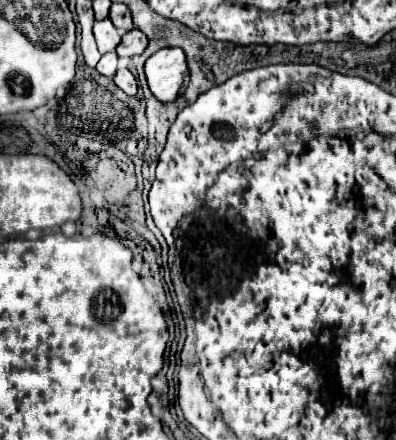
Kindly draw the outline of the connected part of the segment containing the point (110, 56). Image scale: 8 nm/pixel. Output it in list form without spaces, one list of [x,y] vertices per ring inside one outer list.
[[[112,51],[112,53],[104,53],[96,65],[96,71],[104,77],[114,77],[116,73],[116,67],[118,67],[118,55]]]

